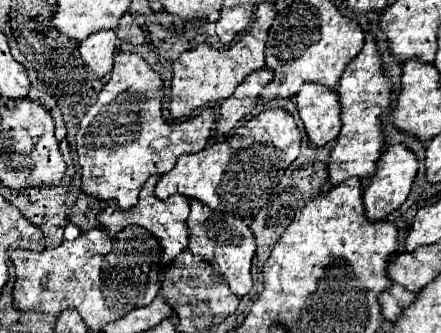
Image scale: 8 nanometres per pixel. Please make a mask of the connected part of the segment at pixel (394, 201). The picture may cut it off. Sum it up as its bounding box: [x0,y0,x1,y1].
[363,145,417,221]

